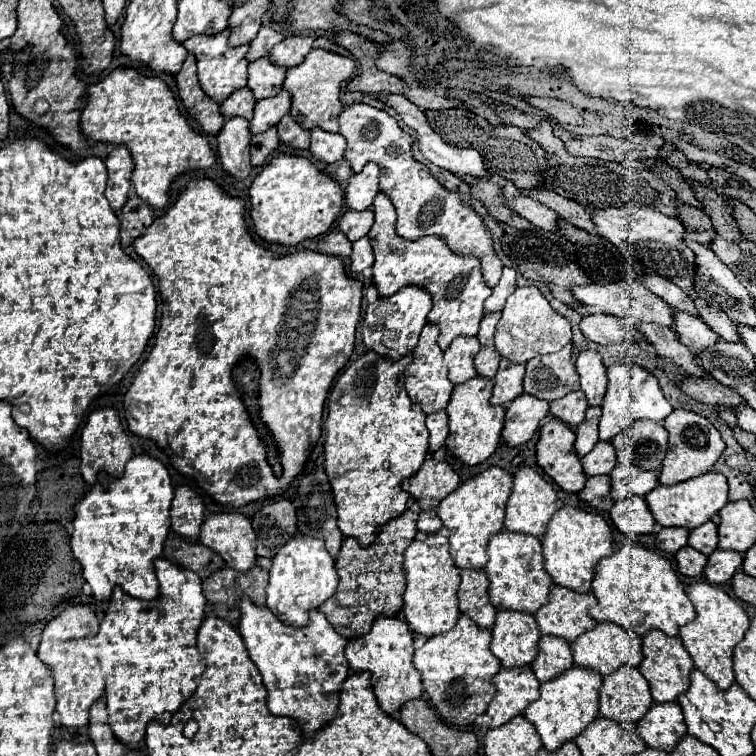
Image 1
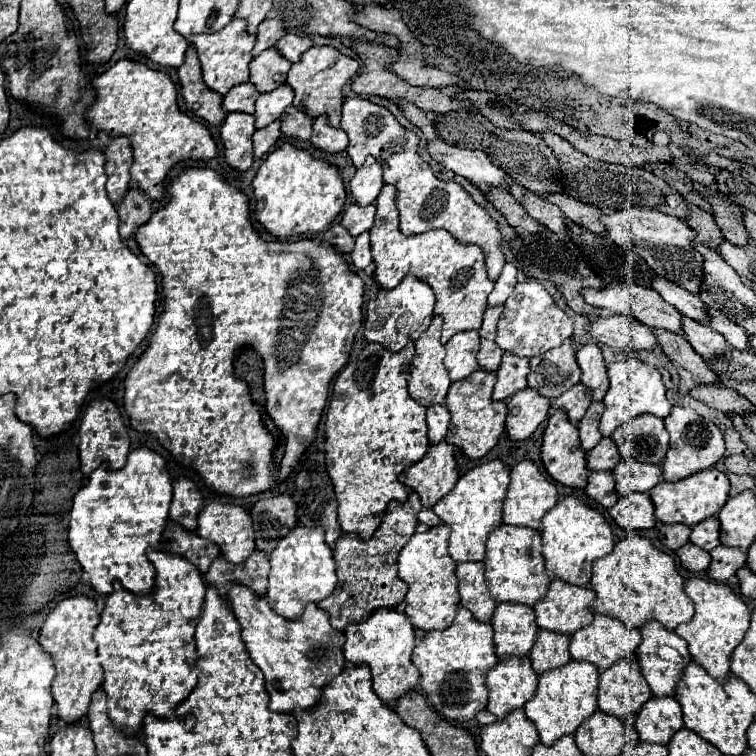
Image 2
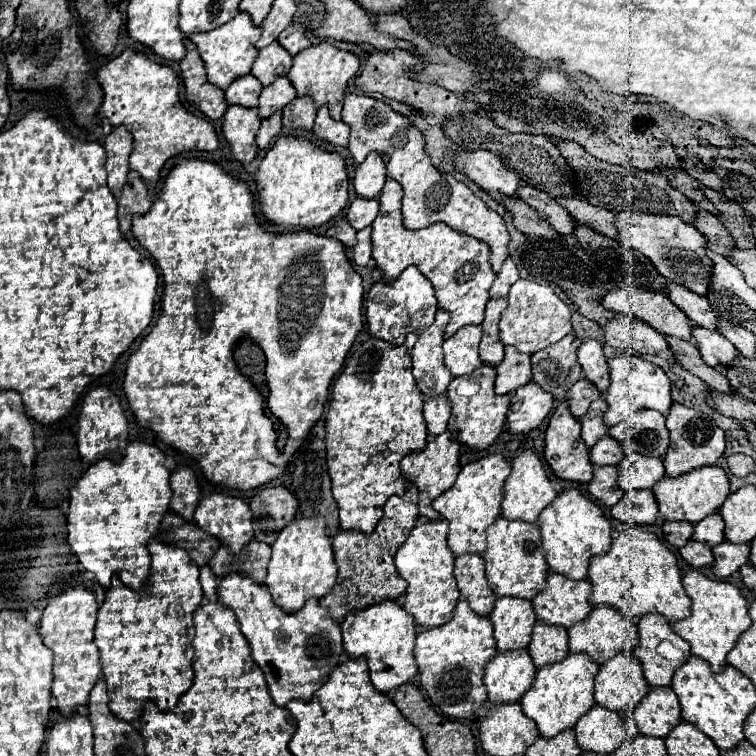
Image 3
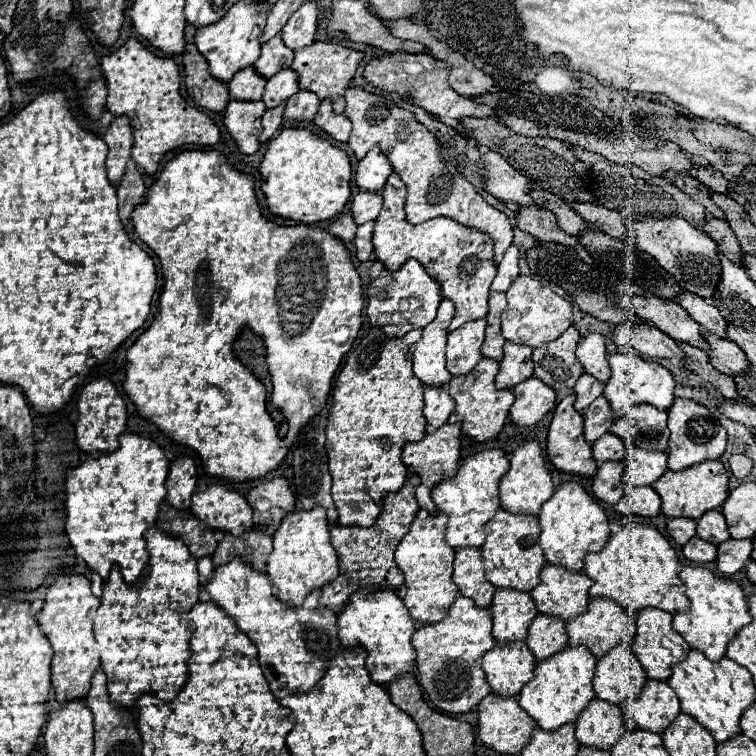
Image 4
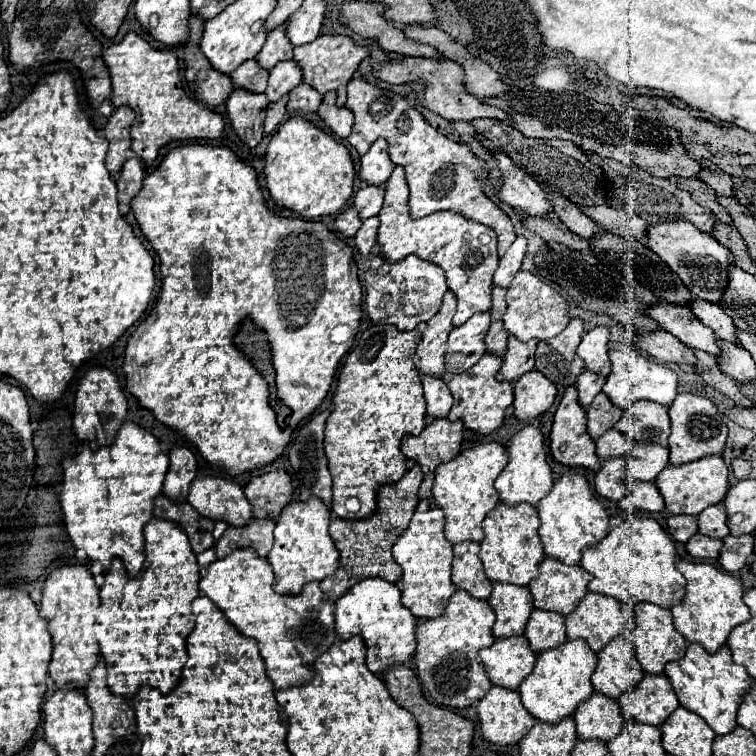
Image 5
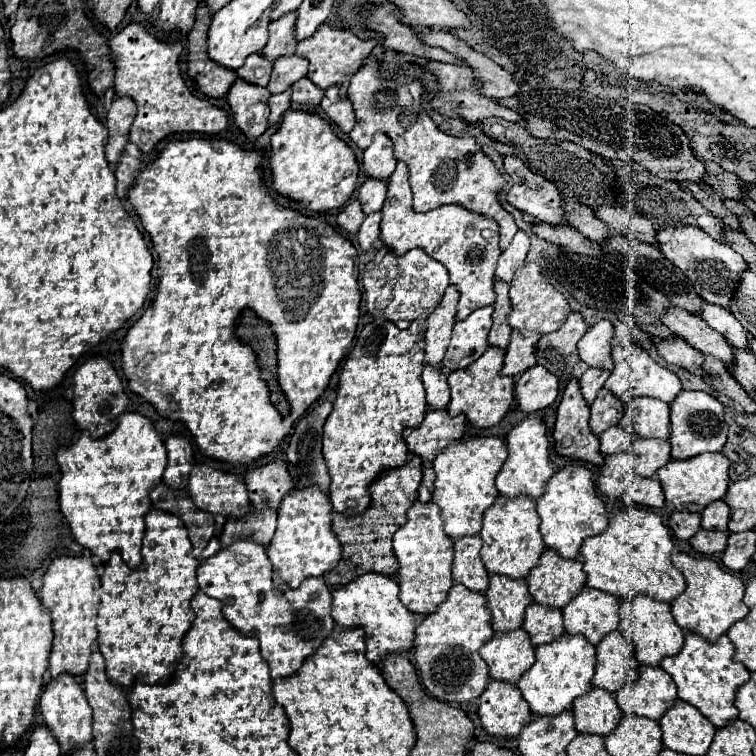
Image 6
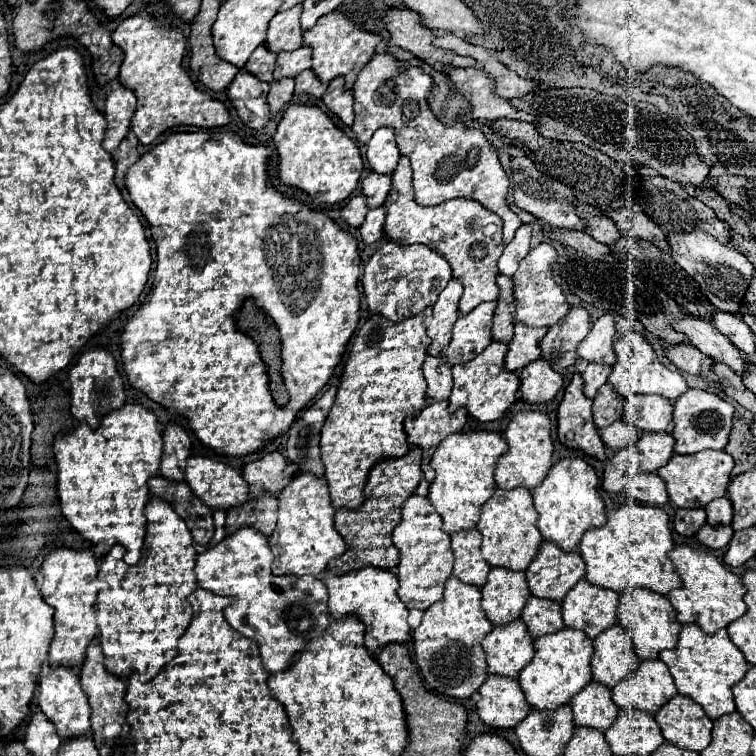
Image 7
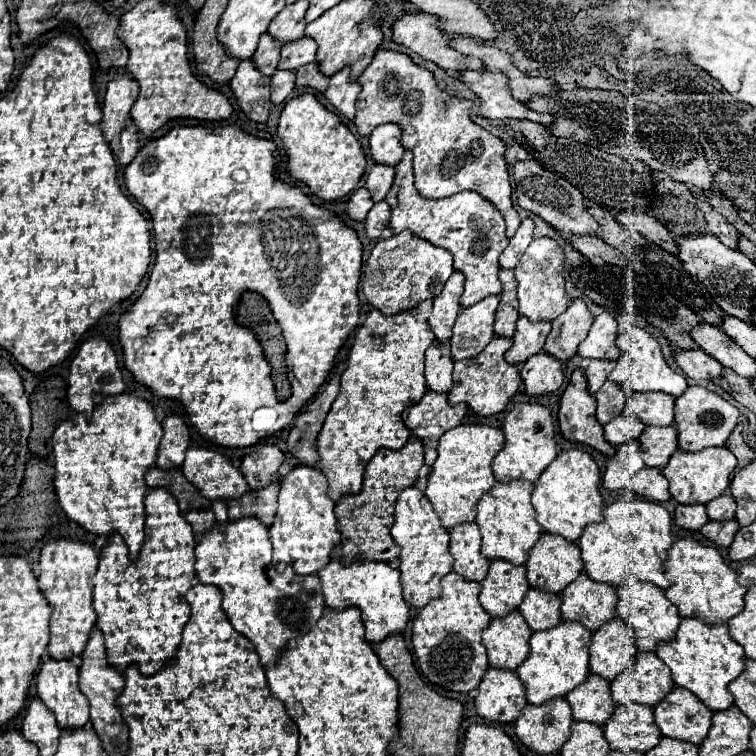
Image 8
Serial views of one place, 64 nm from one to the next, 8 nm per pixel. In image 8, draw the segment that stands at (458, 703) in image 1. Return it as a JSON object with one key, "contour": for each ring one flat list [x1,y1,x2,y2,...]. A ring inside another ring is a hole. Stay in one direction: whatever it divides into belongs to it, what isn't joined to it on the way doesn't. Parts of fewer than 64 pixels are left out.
{"contour":[[456,572,442,578,442,596,426,604,412,626,412,648,422,674,436,686,452,692,474,690,488,668,486,648,482,646,482,630,490,624,490,616,478,602,480,584,462,580]]}

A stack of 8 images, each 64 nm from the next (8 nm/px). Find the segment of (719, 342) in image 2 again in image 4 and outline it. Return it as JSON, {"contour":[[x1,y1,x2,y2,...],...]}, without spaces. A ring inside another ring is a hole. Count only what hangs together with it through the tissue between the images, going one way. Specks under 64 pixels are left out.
{"contour":[[706,330,702,332,702,336,710,346,708,358,716,370,734,376,734,374,744,372,748,368,748,360,744,358,746,354,738,348,738,344,730,342,728,338,720,338,718,334,710,334]]}

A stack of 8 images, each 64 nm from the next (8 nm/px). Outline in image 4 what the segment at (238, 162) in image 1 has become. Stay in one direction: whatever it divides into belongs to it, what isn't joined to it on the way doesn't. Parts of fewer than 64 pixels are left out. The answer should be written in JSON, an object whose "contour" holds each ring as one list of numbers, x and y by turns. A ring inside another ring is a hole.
{"contour":[[238,100,228,102,222,122,230,132,230,136,236,140,242,154,254,154,258,150,260,146,258,136,262,132,260,126,262,114,264,114,262,102,254,102,254,104,246,104]]}

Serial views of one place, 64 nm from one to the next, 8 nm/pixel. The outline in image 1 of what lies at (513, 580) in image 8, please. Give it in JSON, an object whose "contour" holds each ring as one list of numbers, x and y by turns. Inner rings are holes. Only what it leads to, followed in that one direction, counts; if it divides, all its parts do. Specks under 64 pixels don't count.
{"contour":[[500,610,492,628,492,654,504,668,520,668,532,664,538,654,540,630,532,614]]}

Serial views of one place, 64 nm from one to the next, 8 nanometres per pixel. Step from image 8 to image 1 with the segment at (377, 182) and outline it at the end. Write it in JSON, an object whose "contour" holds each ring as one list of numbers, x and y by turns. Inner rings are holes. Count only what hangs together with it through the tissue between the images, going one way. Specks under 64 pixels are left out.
{"contour":[[346,210,338,222,338,230,344,232,350,242,356,242,358,238,364,238,370,232,372,220,374,220,374,214,370,210,364,210,364,212]]}

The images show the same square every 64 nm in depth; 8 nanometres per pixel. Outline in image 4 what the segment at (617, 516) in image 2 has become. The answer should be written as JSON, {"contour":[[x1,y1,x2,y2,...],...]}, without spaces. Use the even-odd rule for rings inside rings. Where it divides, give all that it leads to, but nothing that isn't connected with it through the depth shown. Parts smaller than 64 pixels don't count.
{"contour":[[652,486,626,488,622,500,616,504,616,512,626,516,642,516,654,518,660,514,660,496]]}

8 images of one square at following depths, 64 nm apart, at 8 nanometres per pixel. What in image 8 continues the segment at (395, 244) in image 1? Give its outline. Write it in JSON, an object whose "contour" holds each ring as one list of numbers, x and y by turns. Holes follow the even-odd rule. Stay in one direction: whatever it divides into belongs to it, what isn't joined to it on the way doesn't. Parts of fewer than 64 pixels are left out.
{"contour":[[404,152,400,164,396,166,394,184,386,196,386,202,392,210,388,226,394,234,400,234,402,230,414,232,414,236,428,240,434,246,446,248,452,254,454,270,462,272,466,278,466,292,460,296,462,308,474,306,486,296,502,292,502,284,498,280,498,256,508,246,504,220,492,204,482,200,482,196,476,192,460,192,458,196,450,196,446,200,422,200,414,188,412,156,410,152]]}

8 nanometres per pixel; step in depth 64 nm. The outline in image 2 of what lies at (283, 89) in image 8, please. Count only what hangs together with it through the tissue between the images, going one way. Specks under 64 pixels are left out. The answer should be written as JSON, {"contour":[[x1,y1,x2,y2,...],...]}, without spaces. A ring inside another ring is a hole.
{"contour":[[280,120,270,124,268,128,256,130,254,136,252,136,252,142,254,142,254,160,260,160,262,156,266,156,272,150,272,146,278,142,278,138,280,138]]}

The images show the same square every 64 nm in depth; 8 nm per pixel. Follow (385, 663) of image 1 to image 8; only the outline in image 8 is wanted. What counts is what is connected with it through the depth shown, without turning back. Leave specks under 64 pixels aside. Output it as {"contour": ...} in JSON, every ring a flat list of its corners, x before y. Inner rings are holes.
{"contour":[[330,562,322,572,318,572,322,582,322,592,326,606,334,610,356,606,362,612,362,622,366,628,366,642,380,644,390,634,402,634,410,620,410,608,402,600,400,572,390,564,382,562,356,562,342,566,340,562]]}

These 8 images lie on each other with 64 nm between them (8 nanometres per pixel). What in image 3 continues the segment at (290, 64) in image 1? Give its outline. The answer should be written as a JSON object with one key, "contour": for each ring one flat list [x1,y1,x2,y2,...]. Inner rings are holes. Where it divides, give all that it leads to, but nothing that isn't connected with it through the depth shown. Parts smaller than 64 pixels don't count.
{"contour":[[296,22,296,24,290,24,280,36,278,36,278,44,282,48,286,48,292,56,296,56,300,50,312,46,312,42,308,40,306,36,306,26]]}

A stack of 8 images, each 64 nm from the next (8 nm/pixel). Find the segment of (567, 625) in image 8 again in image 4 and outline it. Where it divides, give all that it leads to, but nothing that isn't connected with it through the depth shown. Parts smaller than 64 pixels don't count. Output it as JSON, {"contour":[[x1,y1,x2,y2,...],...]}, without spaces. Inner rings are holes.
{"contour":[[586,646,566,648,560,654,554,654,552,658,538,662,534,670,534,678,526,688,522,688,518,702,528,712,530,718,536,720,536,724,542,730,558,730,560,726,568,722,576,722,580,712,588,706,588,702,596,696,592,688,592,676,596,670,596,658]]}

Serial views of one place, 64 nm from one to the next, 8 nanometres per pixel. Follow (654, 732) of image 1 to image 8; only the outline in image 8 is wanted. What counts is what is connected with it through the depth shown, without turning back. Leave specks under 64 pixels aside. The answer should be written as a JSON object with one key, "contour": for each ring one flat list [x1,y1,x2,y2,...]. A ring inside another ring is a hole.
{"contour":[[654,654,636,656,634,664,612,686,616,704,644,704,654,708,674,688,670,668]]}

